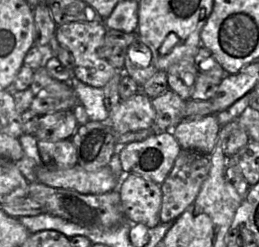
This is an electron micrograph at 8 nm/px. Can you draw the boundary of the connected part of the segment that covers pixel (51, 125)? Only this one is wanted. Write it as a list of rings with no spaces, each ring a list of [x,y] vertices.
[[[61,110],[40,116],[34,135],[37,140],[59,141],[70,139],[78,126],[72,110]]]

